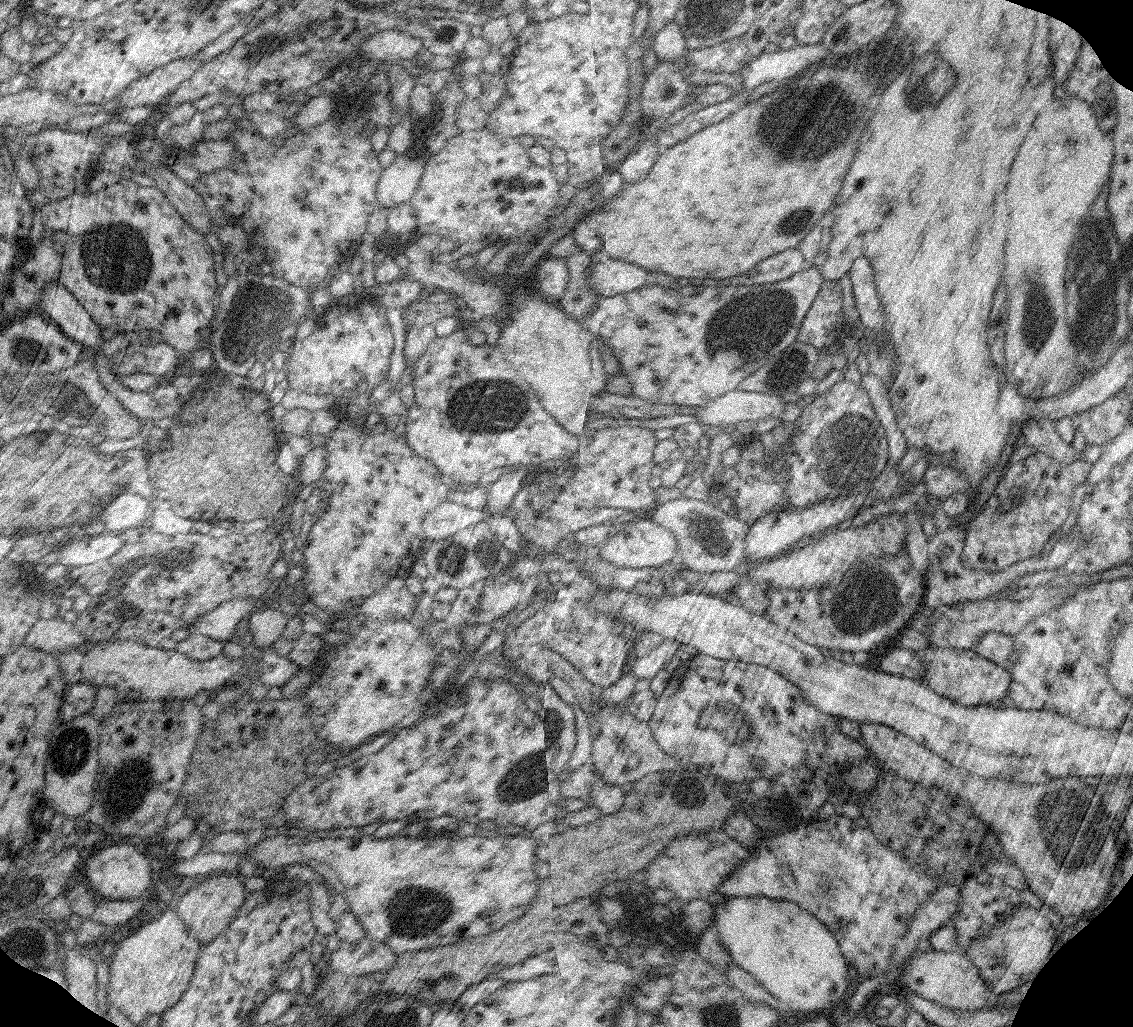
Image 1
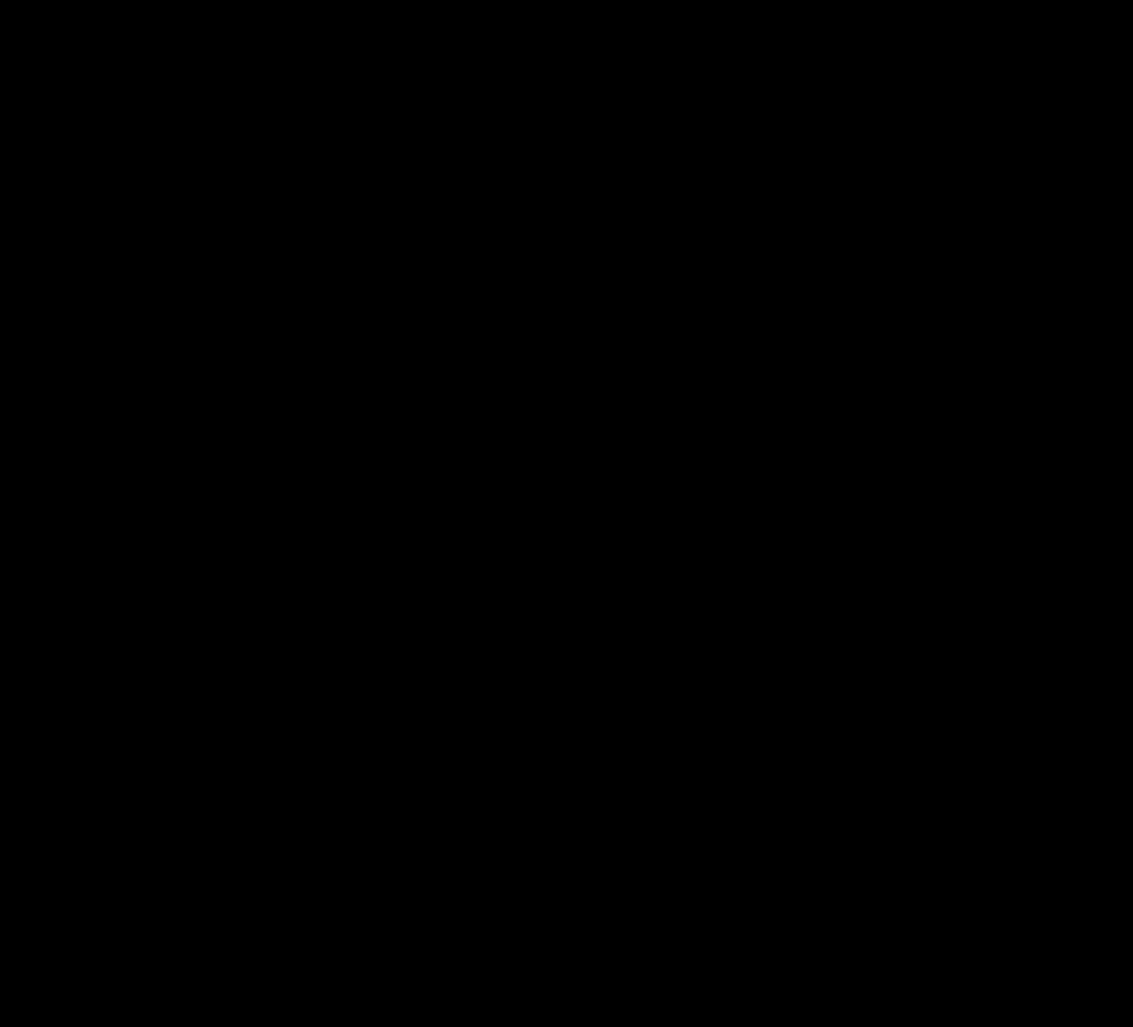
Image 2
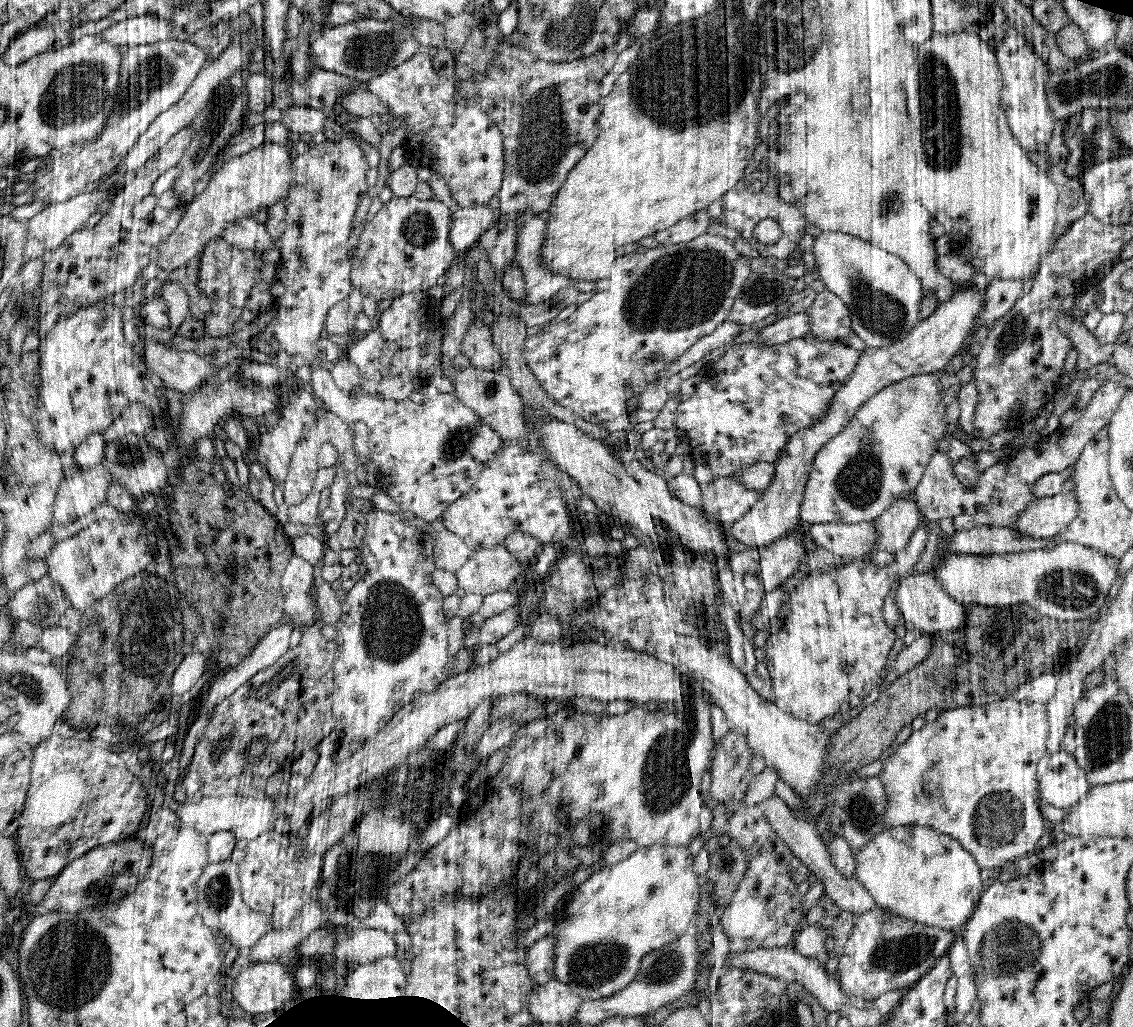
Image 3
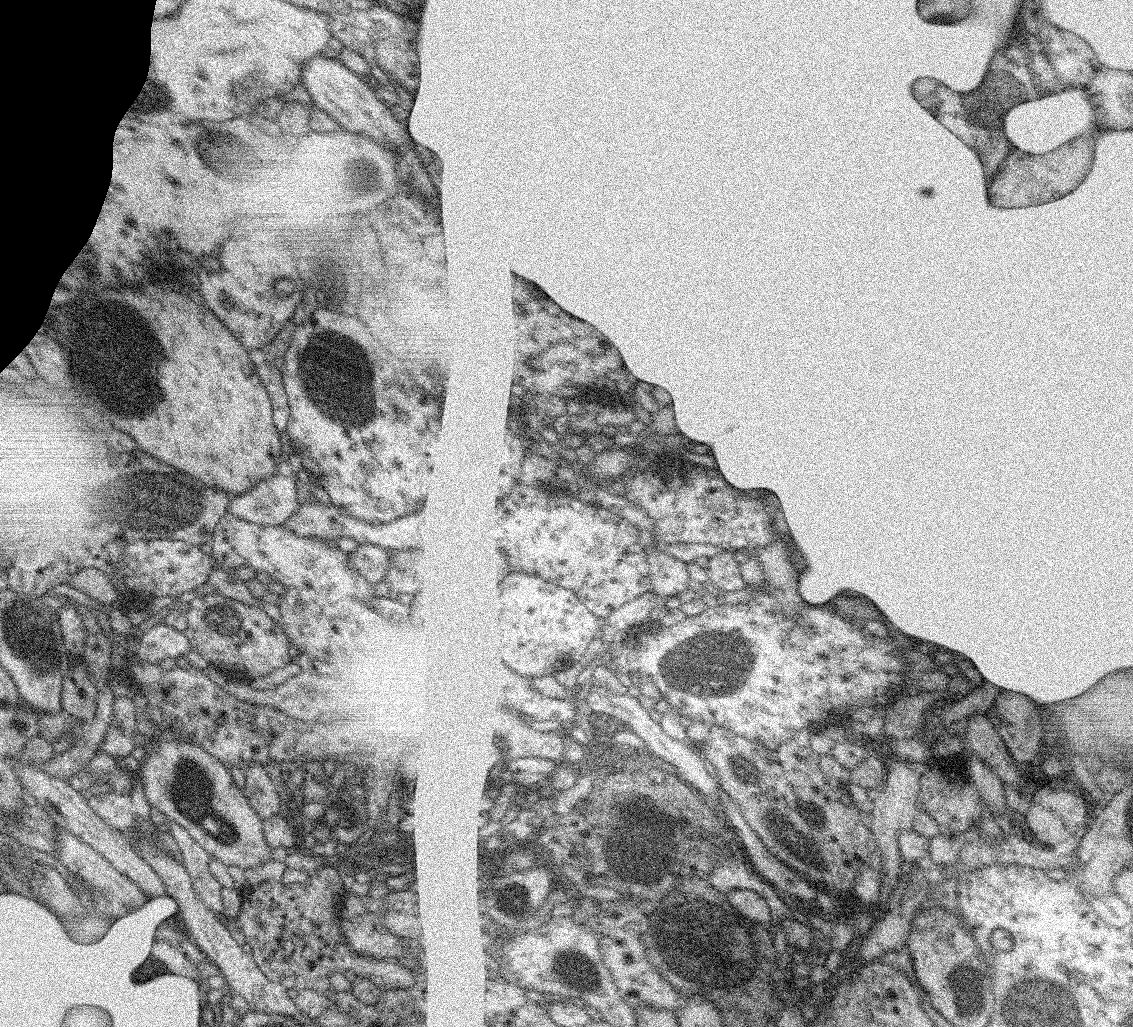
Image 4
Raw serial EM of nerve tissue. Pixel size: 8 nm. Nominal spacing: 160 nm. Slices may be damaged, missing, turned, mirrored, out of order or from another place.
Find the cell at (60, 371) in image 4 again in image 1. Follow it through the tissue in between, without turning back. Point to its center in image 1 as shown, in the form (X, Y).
(860, 25)

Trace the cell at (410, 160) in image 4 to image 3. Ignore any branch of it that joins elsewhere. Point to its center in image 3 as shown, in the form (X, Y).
(925, 350)

